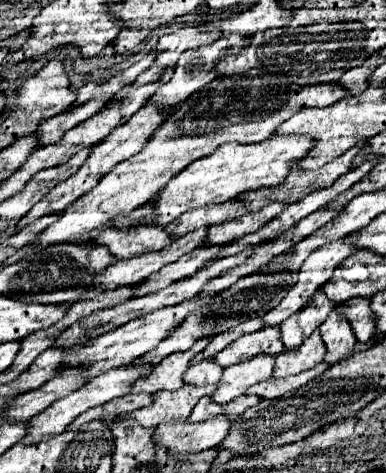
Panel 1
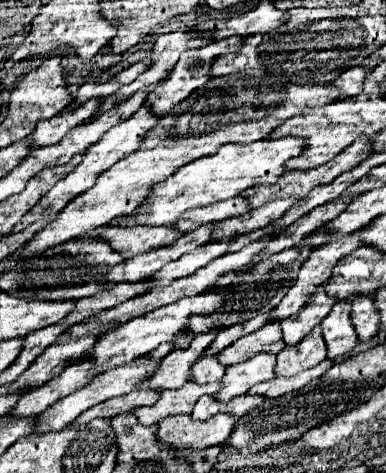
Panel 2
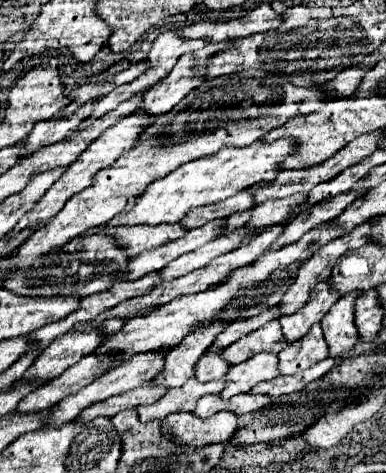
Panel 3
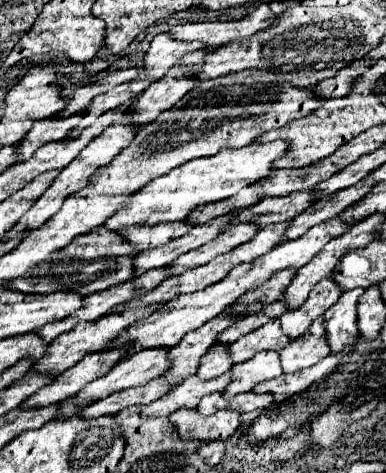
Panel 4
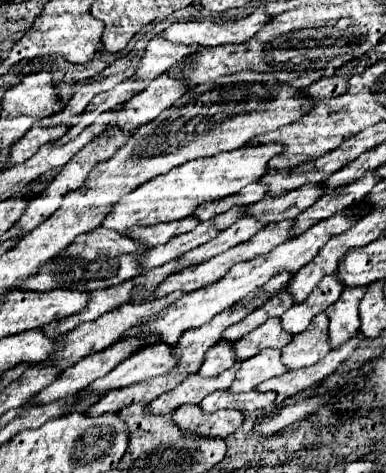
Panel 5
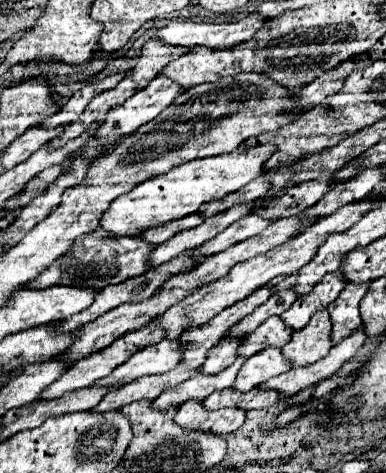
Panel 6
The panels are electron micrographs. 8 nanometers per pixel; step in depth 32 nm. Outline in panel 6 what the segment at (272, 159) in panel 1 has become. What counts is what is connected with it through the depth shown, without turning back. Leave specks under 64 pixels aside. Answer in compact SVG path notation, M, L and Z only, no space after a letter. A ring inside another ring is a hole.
M262 144L252 148L238 148L236 152L228 152L204 160L190 160L188 164L176 166L172 168L172 172L146 180L144 184L138 184L132 192L120 196L120 200L114 200L108 212L104 212L100 228L110 230L116 236L134 236L138 230L146 230L194 214L204 202L220 200L226 194L238 192L250 180L260 176L264 172L264 162L276 150L278 146L274 144Z

